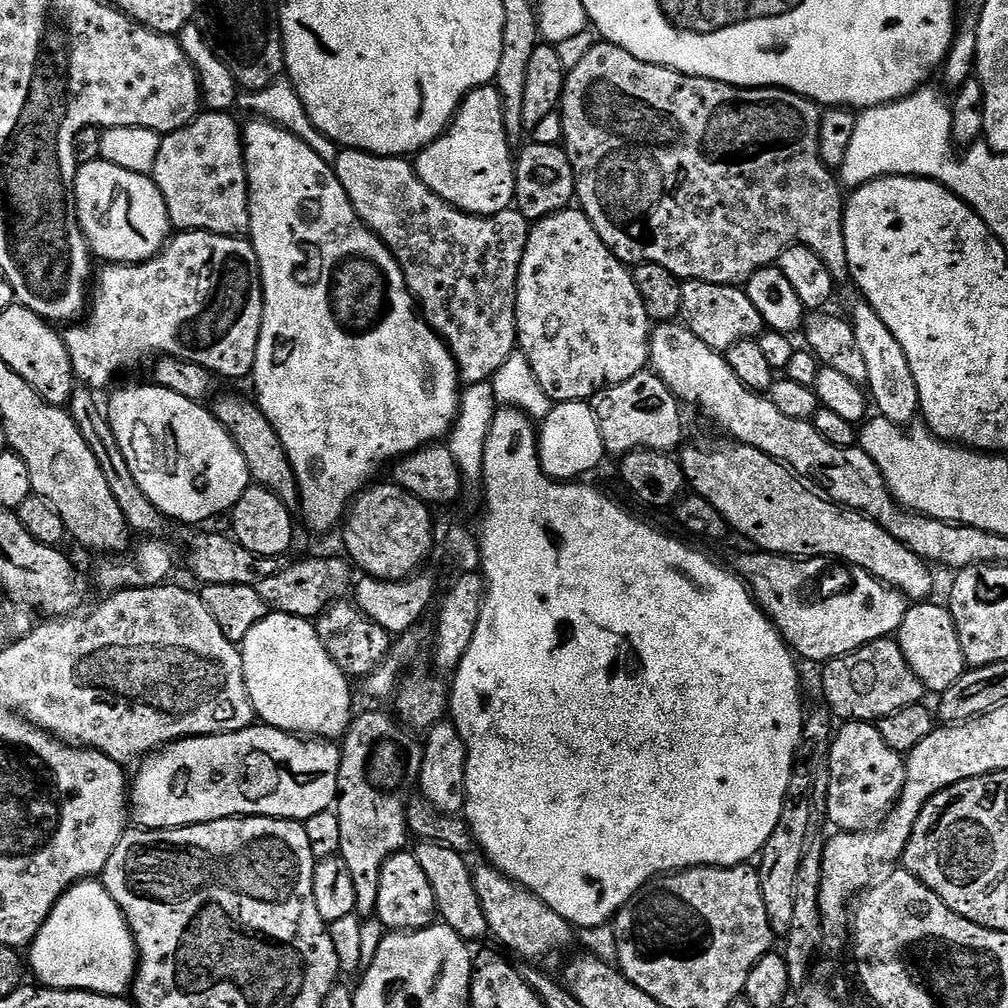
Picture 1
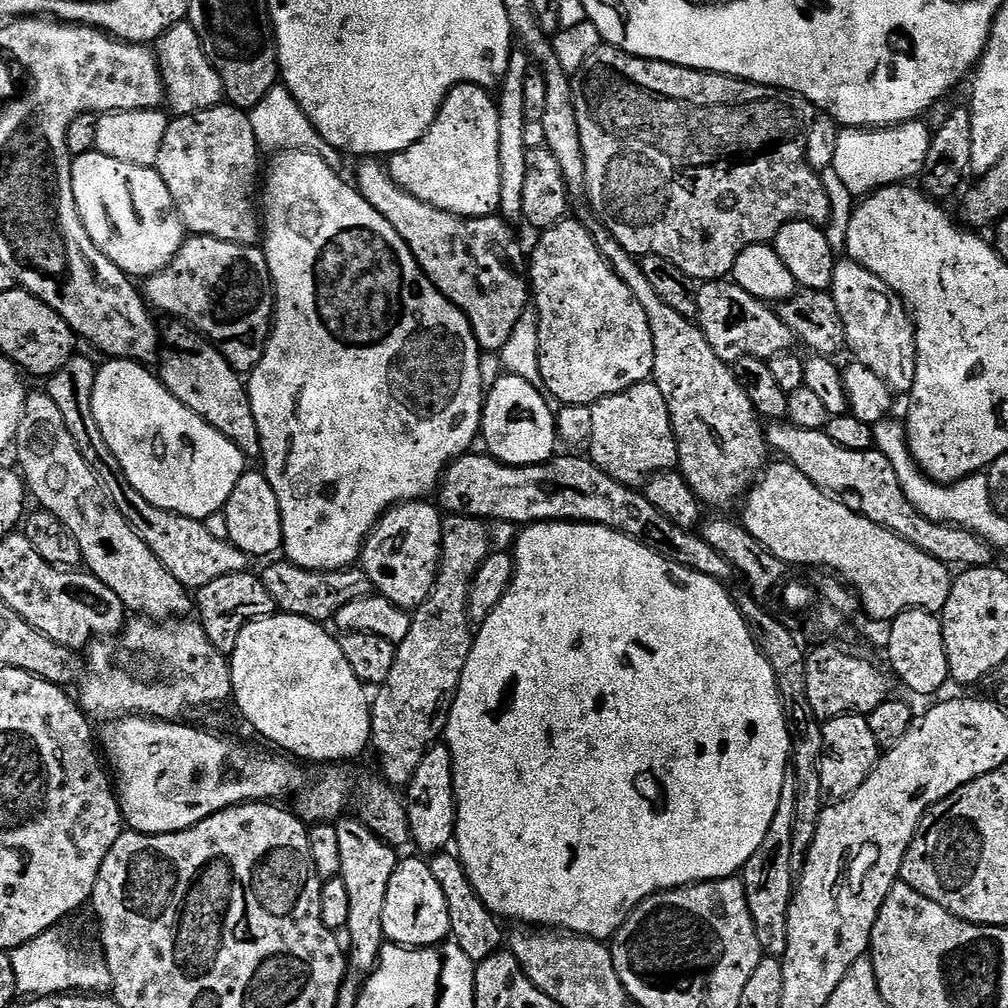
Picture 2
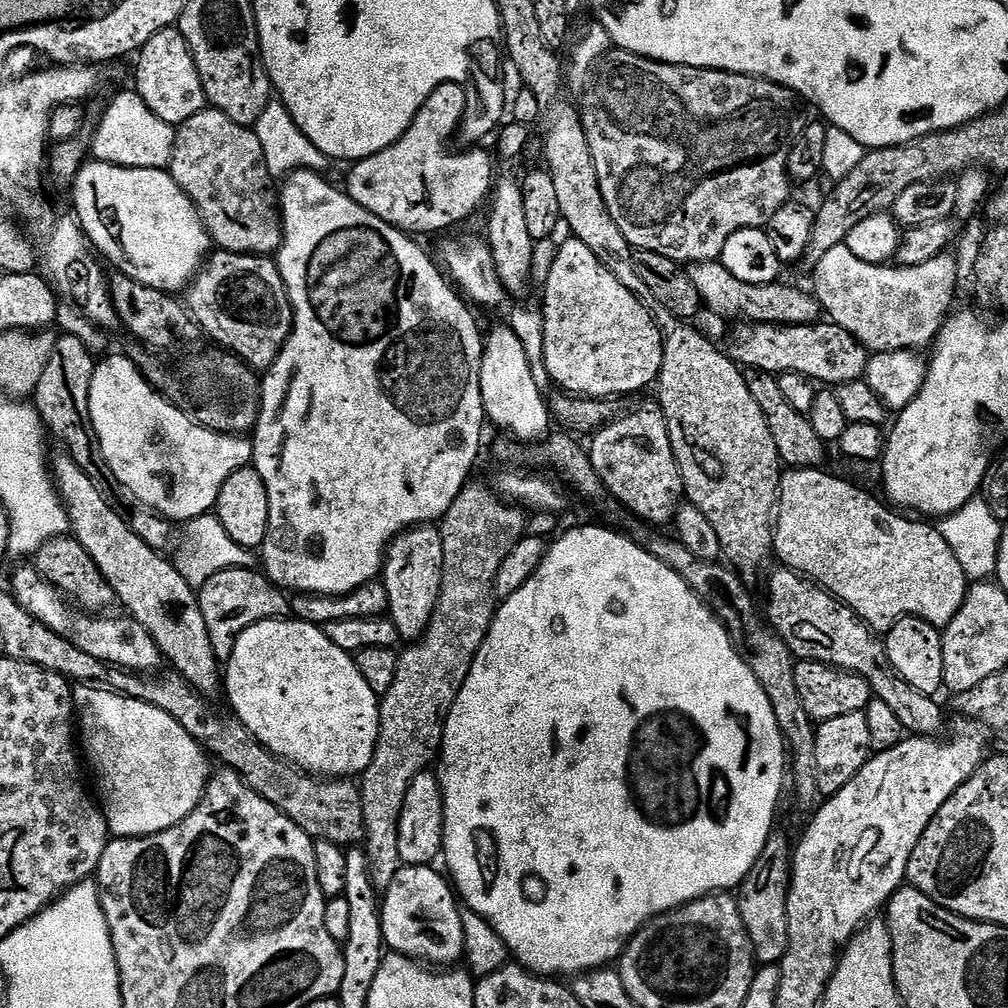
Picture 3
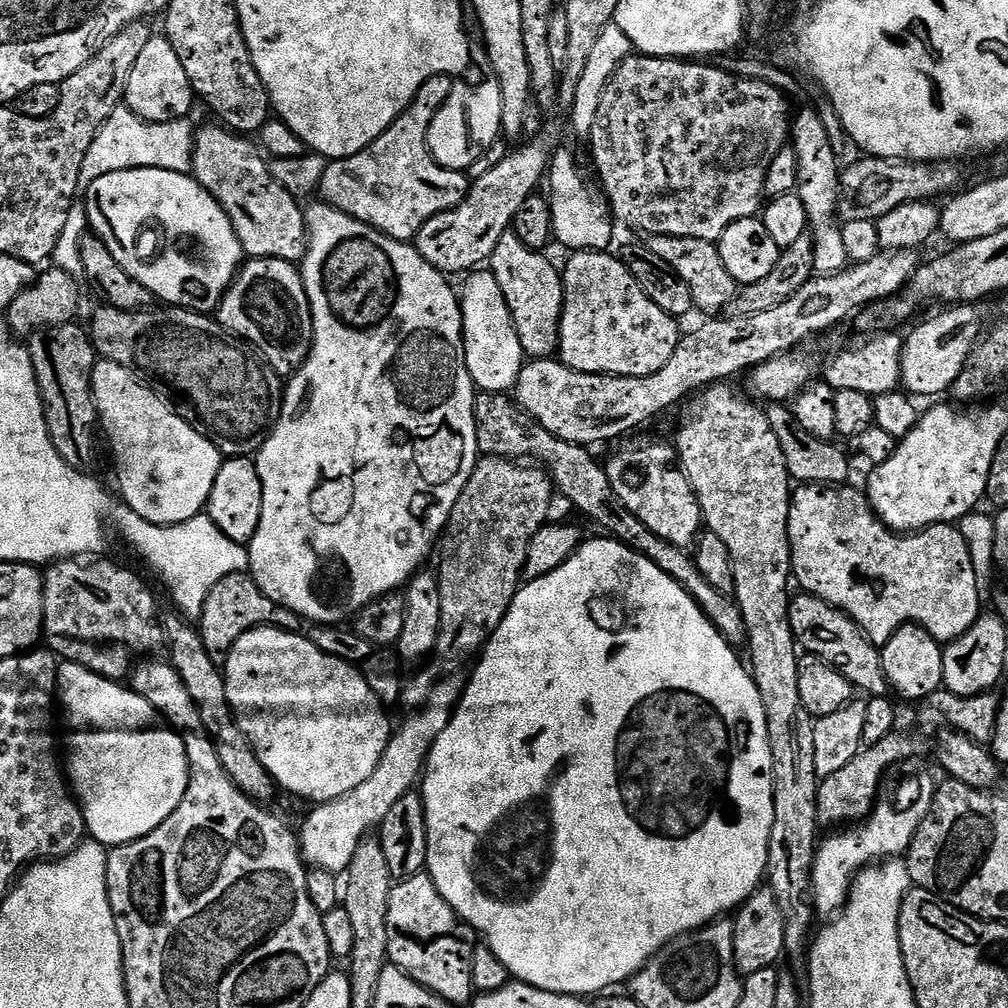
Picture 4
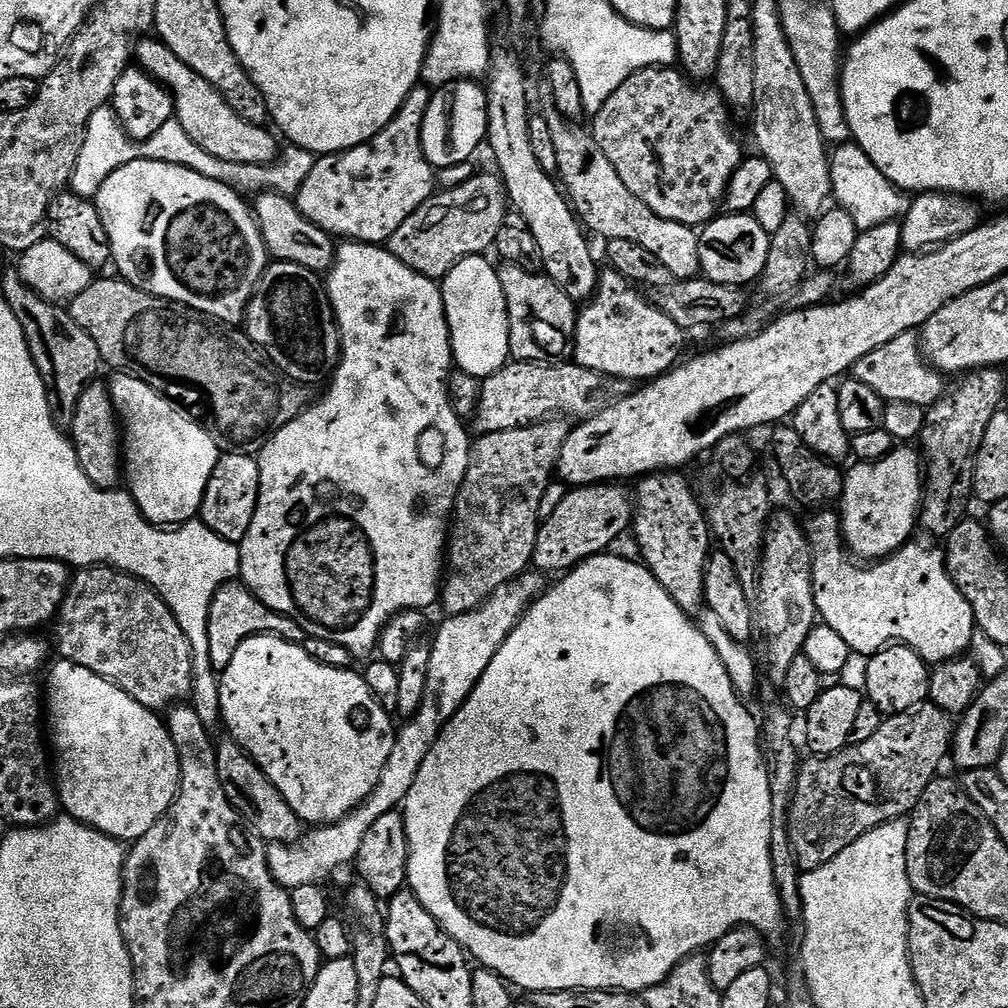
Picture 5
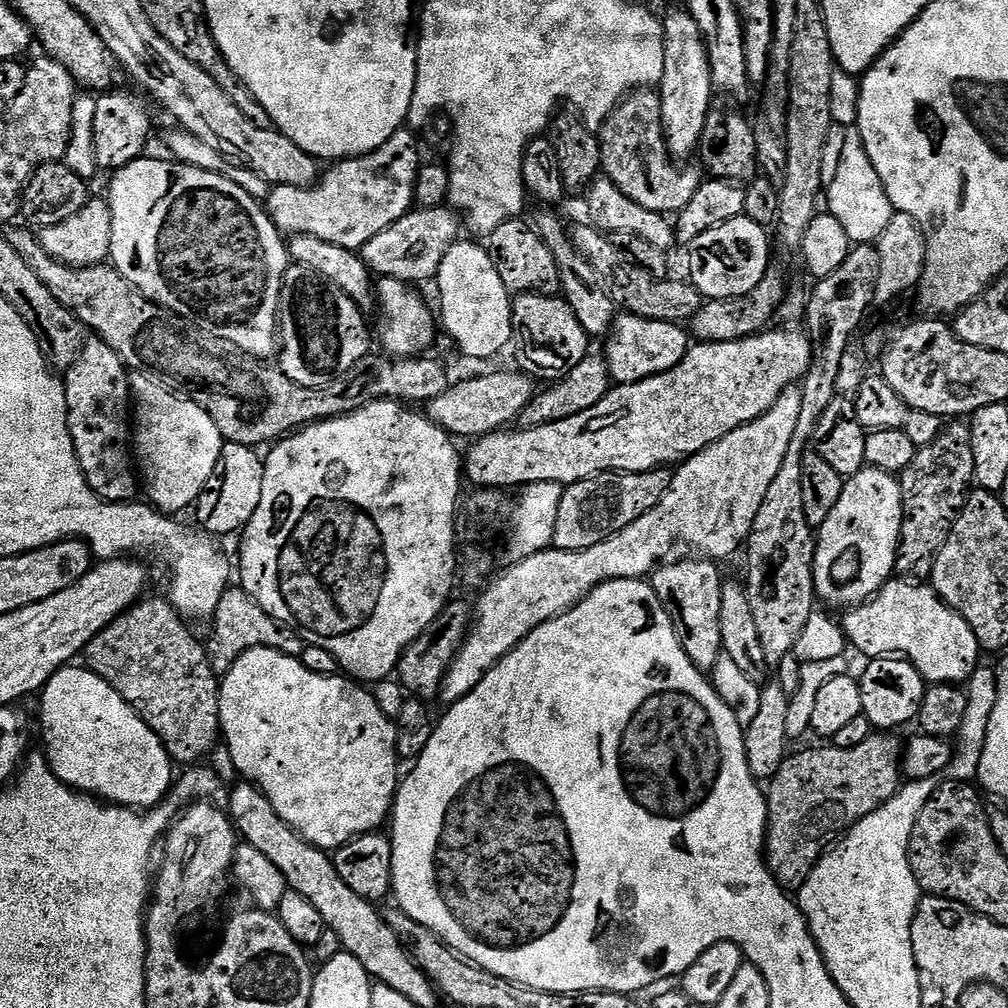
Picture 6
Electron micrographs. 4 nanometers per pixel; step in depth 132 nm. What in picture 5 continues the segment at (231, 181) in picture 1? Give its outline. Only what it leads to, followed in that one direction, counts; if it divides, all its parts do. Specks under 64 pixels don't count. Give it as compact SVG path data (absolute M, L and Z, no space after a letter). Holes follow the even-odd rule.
M262 192L255 197L255 200L254 215L268 247L269 257L281 264L306 266L306 270L317 274L327 273L332 267L333 260L336 259L337 245L333 237L305 218L296 209L295 199L279 196L277 192Z

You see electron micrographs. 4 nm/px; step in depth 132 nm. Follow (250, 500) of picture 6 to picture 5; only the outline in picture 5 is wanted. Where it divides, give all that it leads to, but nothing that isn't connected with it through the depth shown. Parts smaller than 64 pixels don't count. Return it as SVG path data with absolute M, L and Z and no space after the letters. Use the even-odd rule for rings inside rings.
M226 452L214 466L206 494L202 498L198 516L214 534L226 538L231 544L239 545L254 522L254 510L258 506L260 493L260 462L255 455L246 452Z

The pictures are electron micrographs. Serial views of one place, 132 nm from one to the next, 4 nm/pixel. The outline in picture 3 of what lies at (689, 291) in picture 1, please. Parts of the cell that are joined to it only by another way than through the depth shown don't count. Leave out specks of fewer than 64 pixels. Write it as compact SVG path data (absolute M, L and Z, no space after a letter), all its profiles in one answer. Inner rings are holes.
M831 322L819 324L753 324L735 325L726 351L744 368L757 368L773 374L793 372L808 376L824 386L835 386L861 379L868 365L869 351L842 326Z

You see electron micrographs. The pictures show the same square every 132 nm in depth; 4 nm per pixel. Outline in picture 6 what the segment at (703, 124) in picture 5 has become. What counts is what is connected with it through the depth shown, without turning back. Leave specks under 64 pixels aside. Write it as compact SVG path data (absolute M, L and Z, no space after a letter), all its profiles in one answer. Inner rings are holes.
M637 90L624 97L619 104L616 105L616 109L612 111L605 119L604 124L598 130L598 139L600 141L600 167L603 175L607 179L614 182L614 186L626 194L627 198L636 202L640 206L646 207L651 212L662 212L665 214L679 214L681 210L686 206L686 202L690 202L690 198L694 198L694 194L698 191L698 186L702 182L702 172L699 167L696 168L684 168L688 166L681 166L677 161L673 160L672 155L668 152L668 147L664 141L664 127L662 126L662 106L660 105L660 93L656 90Z

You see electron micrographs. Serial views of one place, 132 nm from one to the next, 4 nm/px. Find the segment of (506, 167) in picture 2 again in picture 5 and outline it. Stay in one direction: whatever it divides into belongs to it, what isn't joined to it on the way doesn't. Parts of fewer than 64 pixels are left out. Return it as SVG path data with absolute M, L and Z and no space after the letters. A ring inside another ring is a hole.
M501 263L498 268L508 307L508 350L513 361L521 364L563 364L576 354L577 305L543 271L527 272L522 266Z

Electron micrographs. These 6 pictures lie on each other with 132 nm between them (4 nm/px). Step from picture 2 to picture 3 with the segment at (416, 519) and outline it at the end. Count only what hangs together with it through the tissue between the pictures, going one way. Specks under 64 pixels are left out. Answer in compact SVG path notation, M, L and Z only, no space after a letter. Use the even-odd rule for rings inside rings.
M417 526L400 533L384 553L382 579L388 599L387 615L398 626L401 641L415 642L430 626L430 618L442 590L444 551L442 534L436 526Z

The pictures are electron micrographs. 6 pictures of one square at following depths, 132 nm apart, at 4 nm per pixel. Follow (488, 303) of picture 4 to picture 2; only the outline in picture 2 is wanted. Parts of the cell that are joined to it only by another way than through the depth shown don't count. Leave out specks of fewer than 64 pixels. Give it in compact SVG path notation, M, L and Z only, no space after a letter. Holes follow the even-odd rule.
M500 375L494 386L487 389L484 413L480 419L482 444L484 440L485 446L488 447L485 448L487 455L498 462L514 466L541 464L543 460L551 460L554 455L552 447L558 444L557 413L554 408L552 412L551 406L553 407L546 399L545 393L530 386L526 378Z

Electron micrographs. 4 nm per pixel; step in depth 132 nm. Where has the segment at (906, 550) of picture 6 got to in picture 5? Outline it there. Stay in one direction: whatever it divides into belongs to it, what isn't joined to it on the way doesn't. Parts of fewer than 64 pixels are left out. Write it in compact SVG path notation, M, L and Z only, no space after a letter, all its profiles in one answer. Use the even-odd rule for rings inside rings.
M999 367L978 368L963 377L964 380L956 389L940 397L940 401L926 411L924 434L922 437L922 460L926 465L926 495L920 505L918 524L932 536L946 538L961 520L969 515L968 503L974 500L976 483L976 463L978 450L982 446L982 438L986 438L986 426L990 426L990 418L1001 411L1000 395L1004 392L1004 376Z

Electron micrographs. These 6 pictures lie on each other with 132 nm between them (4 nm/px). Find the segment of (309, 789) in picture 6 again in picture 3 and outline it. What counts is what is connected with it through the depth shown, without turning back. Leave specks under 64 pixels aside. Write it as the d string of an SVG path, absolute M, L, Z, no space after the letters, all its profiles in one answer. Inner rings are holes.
M285 618L263 620L250 626L238 638L232 656L226 662L226 671L222 676L222 688L226 696L228 692L228 700L232 703L233 710L231 709L231 711L234 713L235 719L244 724L246 730L250 730L250 734L254 734L254 738L259 744L266 746L272 753L282 757L289 764L296 765L302 772L321 778L356 778L367 770L374 758L374 750L380 733L380 700L374 694L374 690L370 690L366 678L362 678L362 674L358 674L355 659L349 653L338 650L338 646L334 646L334 642L330 642L330 638L326 638L324 629L319 624L310 624L306 620L295 618Z

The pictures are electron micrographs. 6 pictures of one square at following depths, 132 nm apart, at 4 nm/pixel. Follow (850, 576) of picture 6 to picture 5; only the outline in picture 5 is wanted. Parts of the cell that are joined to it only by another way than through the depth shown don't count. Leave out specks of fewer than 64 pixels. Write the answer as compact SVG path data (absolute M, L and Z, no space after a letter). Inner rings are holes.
M896 446L893 447L892 453L886 458L882 458L881 460L873 460L871 462L856 462L853 463L854 466L852 469L847 469L844 477L844 494L838 504L838 515L842 523L845 545L848 551L852 553L853 557L859 558L861 561L875 562L878 560L883 560L884 557L892 555L892 553L898 551L899 548L905 547L905 545L907 545L909 541L913 539L912 531L917 531L920 505L926 495L926 472L922 467L921 453L917 451L917 449L915 452L915 450L912 448L915 447Z

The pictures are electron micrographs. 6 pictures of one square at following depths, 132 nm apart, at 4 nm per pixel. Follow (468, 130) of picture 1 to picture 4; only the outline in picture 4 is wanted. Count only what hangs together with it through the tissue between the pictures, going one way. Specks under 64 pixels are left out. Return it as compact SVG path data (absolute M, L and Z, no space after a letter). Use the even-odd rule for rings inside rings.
M448 76L426 78L414 94L412 105L366 150L350 158L329 160L318 189L319 199L405 242L415 241L418 230L430 218L457 208L466 198L470 180L463 171L442 167L427 146L431 120L450 96L451 86Z

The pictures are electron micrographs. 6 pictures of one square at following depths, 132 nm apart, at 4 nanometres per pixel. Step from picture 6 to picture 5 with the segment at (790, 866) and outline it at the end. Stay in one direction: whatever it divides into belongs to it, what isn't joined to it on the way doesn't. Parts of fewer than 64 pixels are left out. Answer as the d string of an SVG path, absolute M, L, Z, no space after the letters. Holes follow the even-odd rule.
M925 702L911 712L881 719L878 734L866 742L849 744L833 756L808 758L800 765L796 779L796 794L788 807L788 833L794 846L801 873L826 866L830 858L838 858L862 834L874 830L891 820L903 820L918 806L926 786L937 779L940 763L946 760L954 735L954 720L937 704Z

